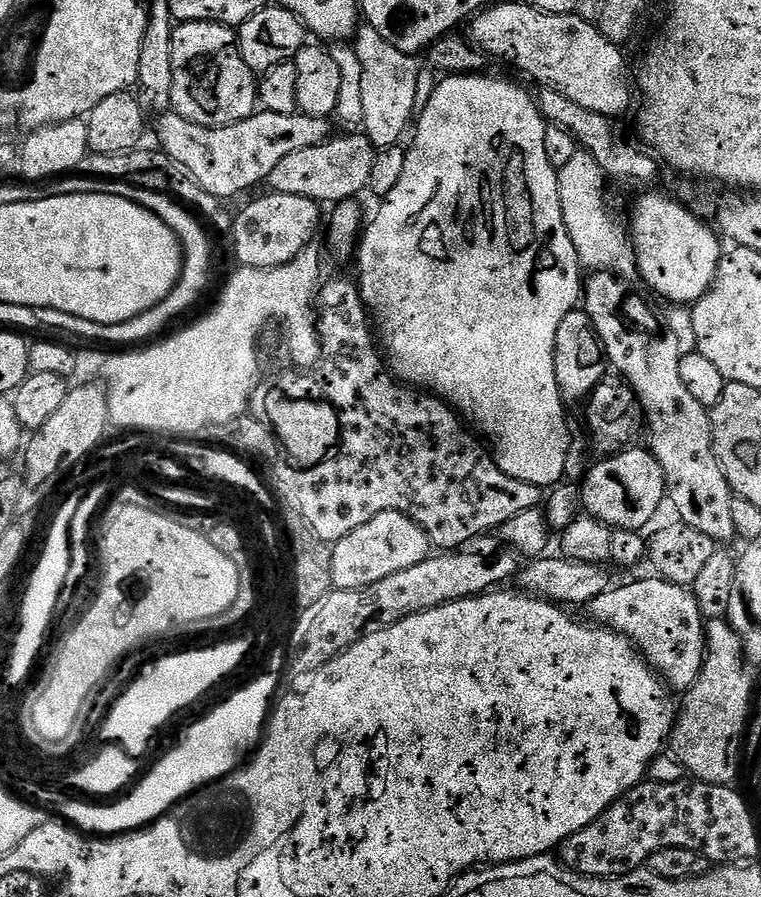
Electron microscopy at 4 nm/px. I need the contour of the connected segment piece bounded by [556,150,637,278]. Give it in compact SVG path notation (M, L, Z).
M577 150L574 158L566 162L556 173L558 178L558 194L562 198L562 218L566 222L566 230L578 250L578 258L585 269L595 270L598 272L610 272L617 278L624 276L637 275L636 270L636 250L630 239L630 232L627 227L612 221L612 216L608 213L608 200L604 197L604 184L606 177L604 171L594 162L594 158L589 152Z

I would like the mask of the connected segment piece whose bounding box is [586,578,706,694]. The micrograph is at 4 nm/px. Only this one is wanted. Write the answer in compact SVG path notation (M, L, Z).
M661 578L653 579L632 580L629 584L618 585L617 588L616 585L609 587L608 591L598 594L586 605L586 611L593 616L591 619L597 625L606 627L611 632L617 632L619 636L624 636L630 640L633 648L643 656L653 672L664 681L665 685L673 693L683 694L688 691L690 686L694 686L694 682L702 670L706 619L699 610L699 604L695 600L695 594L692 590Z

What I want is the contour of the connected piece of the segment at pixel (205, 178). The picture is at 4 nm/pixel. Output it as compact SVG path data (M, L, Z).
M171 110L163 113L157 120L160 120L156 124L156 140L160 143L157 144L159 151L166 153L169 160L178 162L178 166L186 166L191 183L225 202L231 201L231 196L236 196L239 192L254 187L255 184L263 185L267 181L270 170L274 170L274 166L278 166L282 158L294 154L294 150L307 150L310 146L322 146L330 139L328 120L303 116L300 111L294 114L274 114L257 110L250 118L221 128L198 126Z

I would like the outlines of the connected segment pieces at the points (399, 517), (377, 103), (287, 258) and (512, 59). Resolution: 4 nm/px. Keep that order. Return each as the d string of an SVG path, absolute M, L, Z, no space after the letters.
M383 512L370 518L366 526L358 526L358 530L346 534L346 538L335 541L331 550L330 574L333 589L358 590L362 586L382 582L382 578L390 578L390 574L398 574L427 560L430 541L410 516L401 512Z
M367 24L357 29L353 46L354 56L362 64L364 134L378 150L395 147L400 142L399 139L403 136L407 126L409 129L418 106L418 86L420 84L418 60L398 50Z
M274 191L267 195L250 201L240 213L235 213L232 221L232 248L236 251L237 265L245 268L277 268L289 264L317 239L316 231L322 228L322 208L317 201Z
M518 2L495 4L476 13L467 25L467 39L481 52L513 64L518 71L525 72L532 80L537 80L540 88L554 90L570 98L570 102L578 102L578 106L583 106L585 110L594 110L594 114L619 118L631 106L634 88L630 83L630 68L628 72L627 66L624 65L624 56L620 53L623 52L621 45L607 40L591 19L585 19L580 14L559 16L539 12Z

